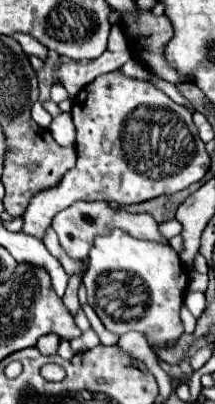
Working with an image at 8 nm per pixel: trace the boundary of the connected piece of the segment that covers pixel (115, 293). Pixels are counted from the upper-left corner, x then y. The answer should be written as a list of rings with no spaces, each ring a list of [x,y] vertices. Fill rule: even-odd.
[[[113,229],[111,235],[95,239],[89,253],[89,269],[83,281],[87,287],[89,305],[95,309],[107,331],[115,335],[125,335],[129,331],[143,333],[153,349],[173,347],[183,335],[181,307],[189,285],[189,275],[171,245],[133,239],[119,229]],[[135,305],[145,307],[143,315],[125,321],[123,317]]]

